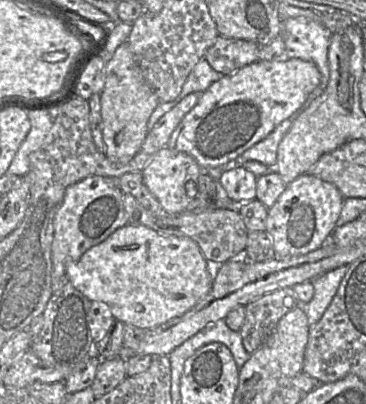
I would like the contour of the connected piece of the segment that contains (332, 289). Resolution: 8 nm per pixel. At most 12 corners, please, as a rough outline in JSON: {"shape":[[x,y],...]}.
{"shape":[[349,265],[312,280],[314,296],[300,304],[314,326],[333,300]]}

